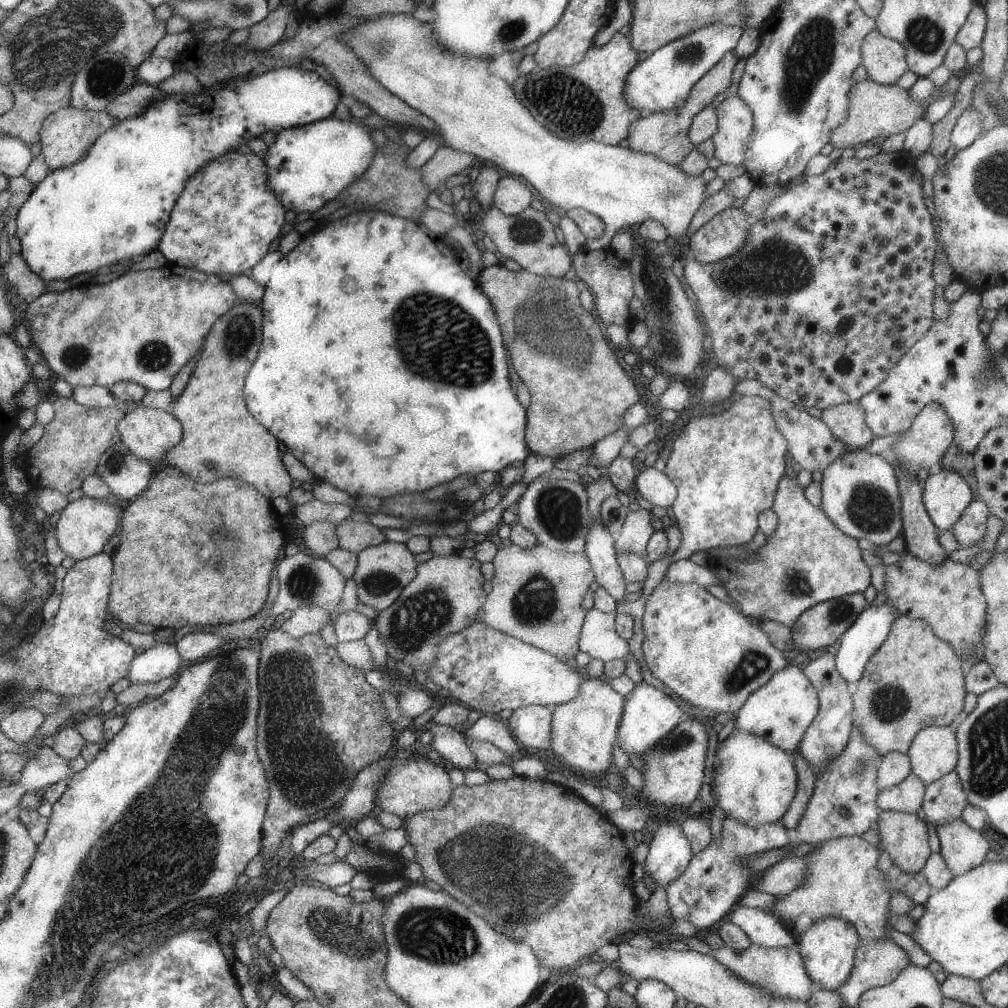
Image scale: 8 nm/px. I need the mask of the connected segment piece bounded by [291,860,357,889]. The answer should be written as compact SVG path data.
M345 860L334 864L317 864L312 862L306 868L296 868L291 871L294 880L312 880L326 888L334 889L336 886L350 882L357 870Z

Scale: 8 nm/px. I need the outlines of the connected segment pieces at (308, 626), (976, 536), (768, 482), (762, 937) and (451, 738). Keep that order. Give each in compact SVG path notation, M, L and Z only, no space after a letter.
M303 606L294 611L294 615L282 622L281 629L293 637L307 634L320 634L324 624L330 620L329 612L318 606Z
M982 499L972 500L970 506L960 516L959 522L952 527L960 548L976 548L982 542L987 533L987 518L990 514Z
M742 395L720 414L698 416L684 426L672 444L672 452L664 468L666 476L677 488L670 515L682 532L682 546L672 554L672 562L688 559L700 550L713 553L719 546L751 545L758 532L760 514L774 507L775 495L786 468L786 441L772 416L772 404L759 396Z
M735 906L727 919L748 934L748 938L766 948L786 948L795 945L793 934L779 916L758 907Z
M433 721L428 724L427 728L433 736L430 746L440 754L443 762L464 771L474 767L481 768L470 746L466 744L466 737L463 733L454 727L436 724Z

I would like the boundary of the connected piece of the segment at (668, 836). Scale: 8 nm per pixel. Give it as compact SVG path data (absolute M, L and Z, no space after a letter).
M676 823L662 824L653 835L643 867L658 886L665 888L688 868L692 844Z

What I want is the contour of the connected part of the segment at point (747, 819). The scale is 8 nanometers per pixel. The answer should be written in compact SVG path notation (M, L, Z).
M735 728L716 751L712 796L718 807L728 818L752 826L782 820L799 790L799 772L790 760L791 753L764 740L764 736L740 732Z

